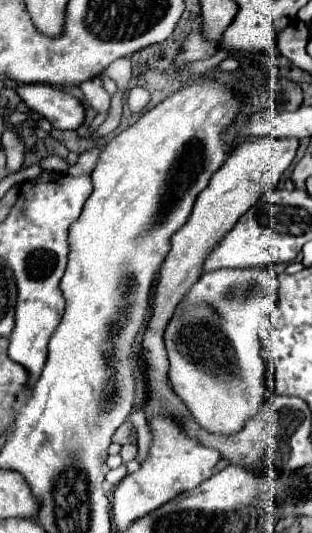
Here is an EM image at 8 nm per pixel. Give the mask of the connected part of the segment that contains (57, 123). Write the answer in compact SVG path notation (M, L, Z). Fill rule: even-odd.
M23 84L17 88L17 94L29 110L47 118L53 128L75 130L83 124L85 110L81 102L59 88L49 84Z

